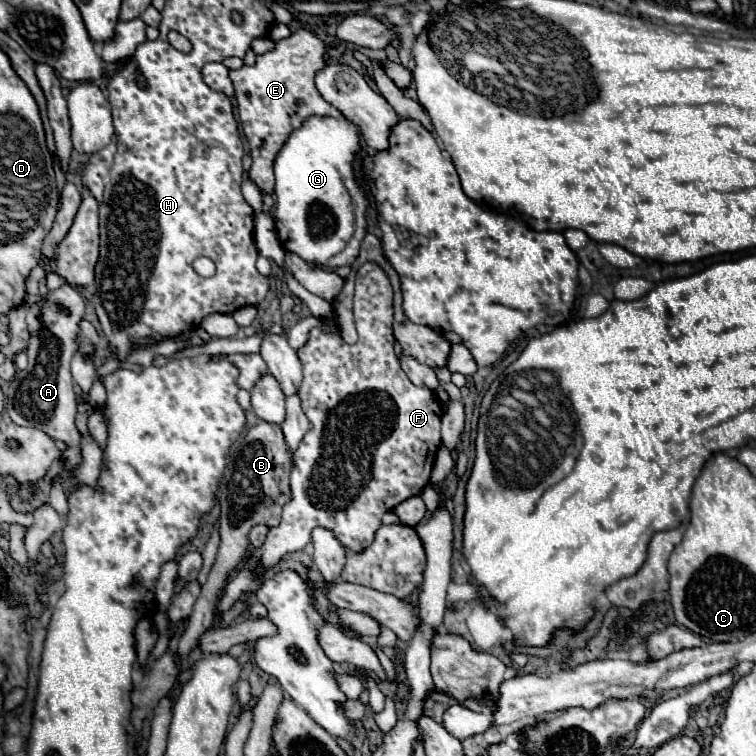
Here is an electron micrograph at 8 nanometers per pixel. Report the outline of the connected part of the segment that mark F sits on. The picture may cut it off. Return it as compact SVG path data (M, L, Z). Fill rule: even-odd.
M364 263L356 275L356 297L354 297L354 317L358 343L348 345L338 333L336 321L322 319L330 329L324 333L322 327L310 331L308 343L298 349L298 357L304 365L304 379L300 383L302 411L310 421L310 429L304 435L302 443L294 451L294 469L290 475L292 499L284 505L282 523L268 531L268 537L260 549L254 551L248 565L226 585L226 591L218 603L218 609L224 613L232 603L250 591L258 591L262 585L262 573L252 577L252 565L260 559L264 569L274 567L284 555L300 551L308 541L314 527L326 527L334 531L340 543L352 551L364 551L376 529L382 525L380 517L386 511L392 511L398 503L420 495L420 491L430 483L430 473L434 467L436 451L442 443L440 439L440 419L442 407L434 391L428 387L416 387L406 373L402 371L398 357L394 353L392 337L392 315L394 315L394 291L388 275L376 263Z

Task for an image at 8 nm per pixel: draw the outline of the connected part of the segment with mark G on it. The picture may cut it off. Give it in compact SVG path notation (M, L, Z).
M314 115L308 117L302 127L292 131L292 135L286 139L284 147L276 155L276 231L284 249L302 257L306 263L328 265L336 269L352 265L359 255L366 235L364 213L368 207L368 199L353 173L353 163L358 151L360 135L354 123L350 123L344 115Z

